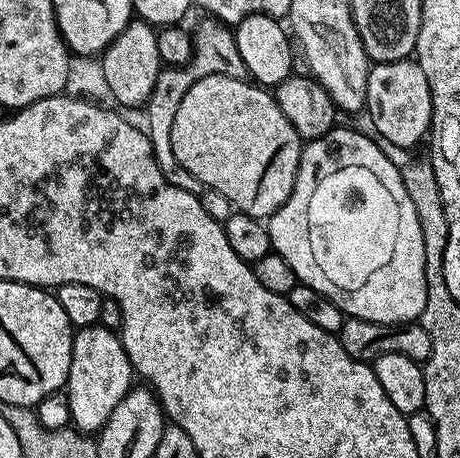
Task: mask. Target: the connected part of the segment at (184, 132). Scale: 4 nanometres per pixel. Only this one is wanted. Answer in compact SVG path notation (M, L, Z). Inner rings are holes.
M209 75L205 79L197 79L197 83L189 87L185 99L181 99L181 107L177 107L177 116L173 118L173 155L177 155L177 163L181 163L193 179L200 181L204 189L225 195L238 212L260 219L270 219L285 199L289 199L297 179L304 144L304 139L299 137L266 88L229 75Z

